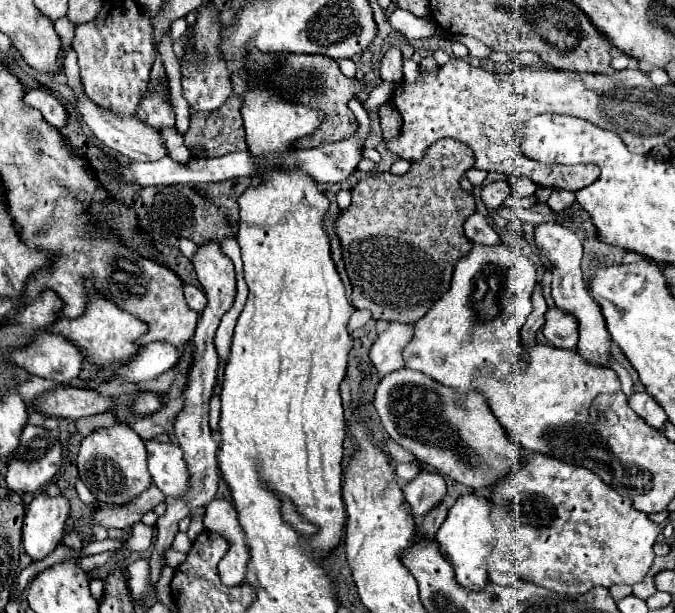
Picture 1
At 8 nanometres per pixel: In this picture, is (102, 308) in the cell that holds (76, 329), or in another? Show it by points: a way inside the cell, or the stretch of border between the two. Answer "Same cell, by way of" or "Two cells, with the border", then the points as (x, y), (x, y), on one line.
Same cell, by way of (93, 318), (105, 315)

